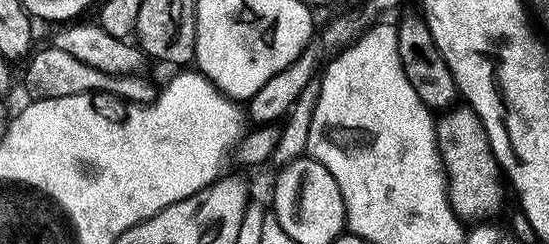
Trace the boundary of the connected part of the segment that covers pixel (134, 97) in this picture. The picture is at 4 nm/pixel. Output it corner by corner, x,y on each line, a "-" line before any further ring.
47,48
47,50
35,49
25,66
26,82
30,85
30,90
34,93
35,99
101,92
115,95
127,102
145,104
154,101
156,97
156,86
153,86
146,79
146,76
121,78
119,74
105,74
96,68
88,68
88,64
76,60
76,56
68,56
68,52
60,52
53,48

